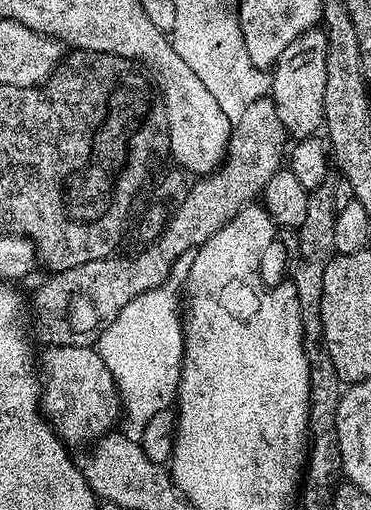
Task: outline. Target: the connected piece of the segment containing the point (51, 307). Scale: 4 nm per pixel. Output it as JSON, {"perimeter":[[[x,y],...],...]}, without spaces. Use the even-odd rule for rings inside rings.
{"perimeter":[[[262,97],[253,101],[251,105],[242,114],[241,119],[233,123],[231,129],[231,140],[227,146],[227,157],[215,168],[214,171],[209,175],[205,175],[194,180],[195,184],[188,186],[186,188],[185,194],[178,200],[179,208],[172,210],[170,212],[170,219],[167,220],[167,225],[164,231],[155,240],[148,242],[146,246],[143,247],[144,251],[140,253],[136,259],[119,259],[120,257],[108,257],[106,259],[98,259],[97,261],[85,261],[85,265],[73,265],[73,269],[65,269],[64,271],[57,271],[48,274],[47,280],[40,285],[35,291],[35,296],[29,299],[29,311],[35,314],[35,327],[33,323],[33,331],[39,334],[39,339],[43,342],[43,345],[58,345],[61,347],[90,347],[92,344],[98,340],[100,333],[102,333],[109,324],[115,320],[117,313],[121,313],[121,309],[125,309],[125,305],[129,305],[129,301],[133,301],[141,293],[145,293],[149,289],[158,287],[163,280],[167,279],[175,270],[175,261],[182,257],[183,254],[188,251],[188,253],[194,252],[201,244],[205,241],[209,241],[209,237],[213,237],[213,233],[217,233],[217,229],[221,229],[221,225],[225,225],[235,216],[235,214],[242,209],[242,207],[254,204],[256,200],[260,198],[265,189],[265,185],[269,181],[269,177],[273,177],[273,173],[280,170],[282,161],[285,159],[285,147],[283,151],[283,141],[288,140],[288,134],[286,129],[281,125],[281,117],[277,117],[277,109],[275,108],[275,100],[270,97]]]}

